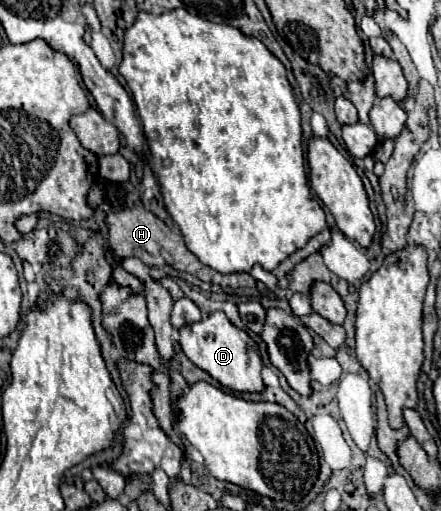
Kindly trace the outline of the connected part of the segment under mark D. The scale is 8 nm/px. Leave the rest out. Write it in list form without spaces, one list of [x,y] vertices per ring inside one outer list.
[[[213,312],[201,322],[185,324],[179,328],[179,344],[185,352],[185,356],[197,364],[199,368],[207,370],[215,380],[219,380],[223,386],[235,390],[235,392],[263,392],[263,380],[261,380],[261,356],[257,350],[257,344],[251,340],[251,336],[237,326],[233,326],[223,312]]]

